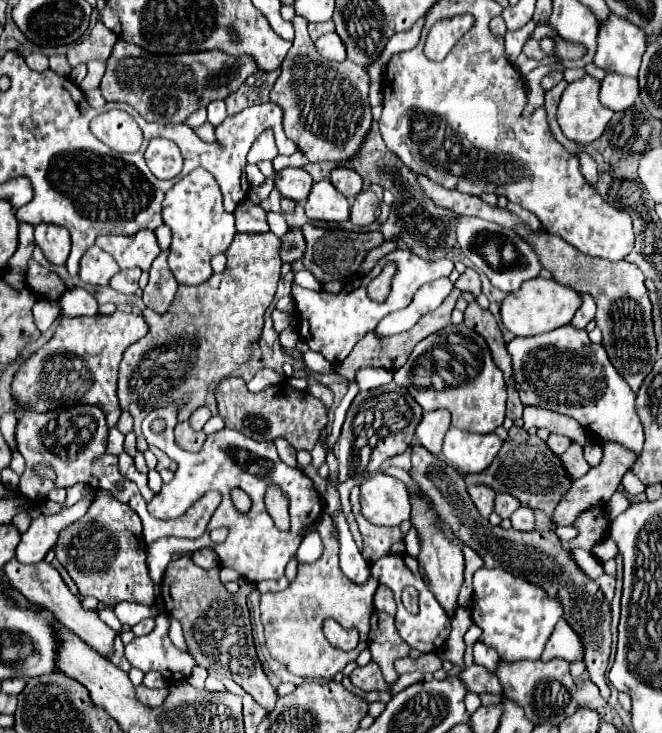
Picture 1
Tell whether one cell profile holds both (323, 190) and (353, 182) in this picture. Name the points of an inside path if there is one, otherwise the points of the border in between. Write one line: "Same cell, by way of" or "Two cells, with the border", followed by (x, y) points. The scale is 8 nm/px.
Two cells, with the border (329, 179), (332, 185), (351, 201)

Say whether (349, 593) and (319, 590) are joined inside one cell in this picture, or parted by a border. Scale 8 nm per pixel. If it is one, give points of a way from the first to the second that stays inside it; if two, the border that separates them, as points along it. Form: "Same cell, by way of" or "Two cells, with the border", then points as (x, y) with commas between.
Same cell, by way of (334, 590)

